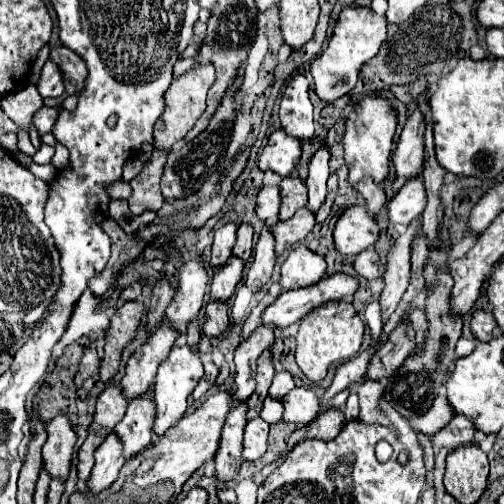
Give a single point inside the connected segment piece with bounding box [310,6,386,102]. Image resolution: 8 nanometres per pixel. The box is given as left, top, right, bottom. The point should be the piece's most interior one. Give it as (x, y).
(358, 33)

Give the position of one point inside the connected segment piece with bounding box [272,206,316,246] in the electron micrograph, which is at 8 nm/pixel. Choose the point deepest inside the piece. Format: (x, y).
(287, 233)

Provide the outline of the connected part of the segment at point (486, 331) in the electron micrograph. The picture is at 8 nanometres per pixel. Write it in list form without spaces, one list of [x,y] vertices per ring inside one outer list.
[[[476,310],[474,316],[472,316],[472,322],[470,322],[470,328],[472,328],[472,334],[480,340],[480,342],[488,342],[494,338],[494,328],[496,328],[496,320],[490,312],[486,310]]]

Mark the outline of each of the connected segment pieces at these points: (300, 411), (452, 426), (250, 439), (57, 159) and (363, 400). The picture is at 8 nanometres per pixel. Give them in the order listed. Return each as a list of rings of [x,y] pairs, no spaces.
[[[292,388],[286,396],[280,398],[284,406],[284,420],[286,422],[312,422],[320,412],[318,396],[308,388]]]
[[[454,416],[440,432],[432,434],[430,436],[430,442],[432,446],[438,446],[438,448],[446,448],[446,450],[456,450],[464,444],[468,444],[474,436],[474,426],[472,422],[466,418],[466,416]]]
[[[252,418],[246,424],[246,430],[244,430],[244,450],[242,450],[242,458],[244,460],[258,460],[266,452],[268,428],[270,428],[270,424],[264,422],[262,418]]]
[[[57,143],[55,145],[55,154],[50,164],[52,164],[52,166],[55,166],[56,168],[62,169],[68,166],[68,162],[69,162],[68,149],[62,144]]]
[[[364,380],[358,386],[358,398],[360,398],[360,422],[366,424],[380,424],[380,426],[390,426],[388,416],[384,412],[380,412],[380,398],[384,394],[384,388],[380,382],[376,380]]]

